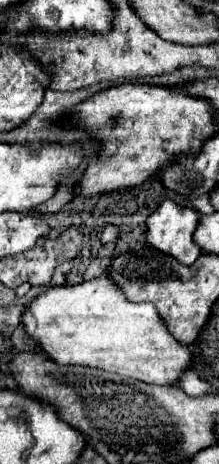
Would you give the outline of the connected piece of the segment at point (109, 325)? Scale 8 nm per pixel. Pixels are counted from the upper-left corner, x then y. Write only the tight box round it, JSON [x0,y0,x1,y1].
[22,275,192,385]

